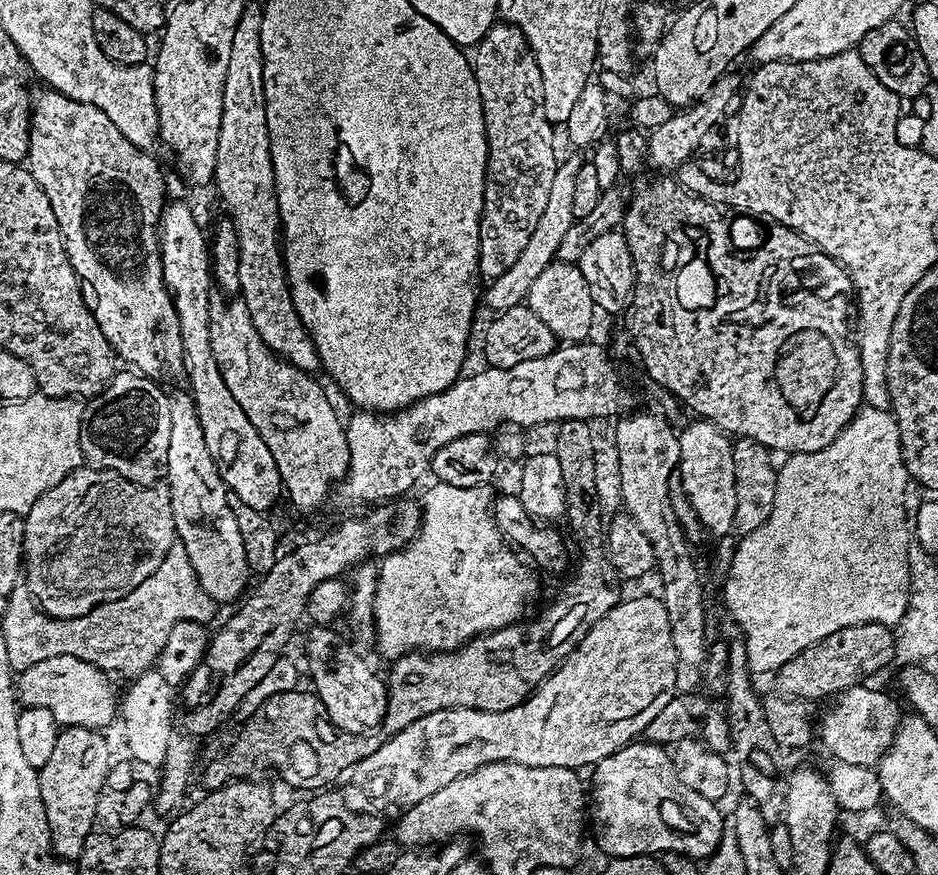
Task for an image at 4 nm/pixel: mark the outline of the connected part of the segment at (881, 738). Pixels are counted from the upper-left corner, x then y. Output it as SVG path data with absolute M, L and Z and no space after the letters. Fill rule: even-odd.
M857 686L839 692L834 696L832 705L818 716L818 740L833 757L833 761L850 766L872 768L892 744L892 736L898 727L896 704L884 692Z

